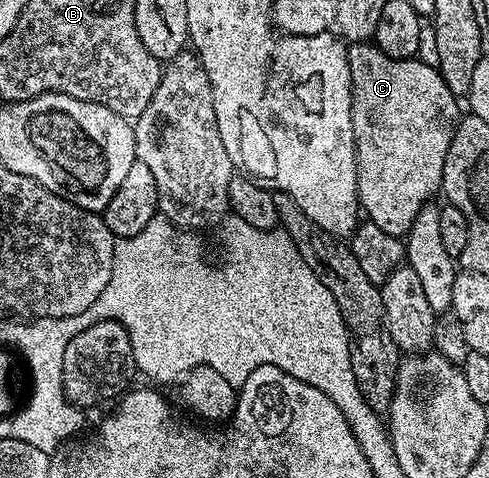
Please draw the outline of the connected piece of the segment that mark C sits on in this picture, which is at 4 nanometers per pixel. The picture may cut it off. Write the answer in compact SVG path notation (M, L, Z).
M375 43L350 44L347 54L353 84L357 197L364 216L375 227L404 238L419 211L441 193L447 147L463 109L435 65L389 57Z

